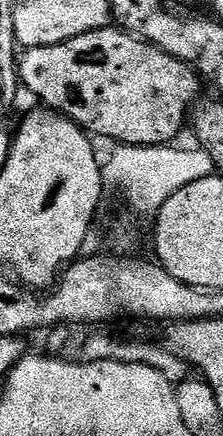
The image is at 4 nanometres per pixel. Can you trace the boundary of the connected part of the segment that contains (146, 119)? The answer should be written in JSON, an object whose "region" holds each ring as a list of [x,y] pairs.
{"region":[[[120,28],[87,32],[63,44],[26,49],[19,58],[19,82],[41,101],[38,103],[42,107],[64,114],[98,139],[114,138],[117,144],[129,148],[161,148],[172,143],[169,141],[184,126],[186,129],[187,119],[198,105],[203,87],[201,75],[186,62]]]}

